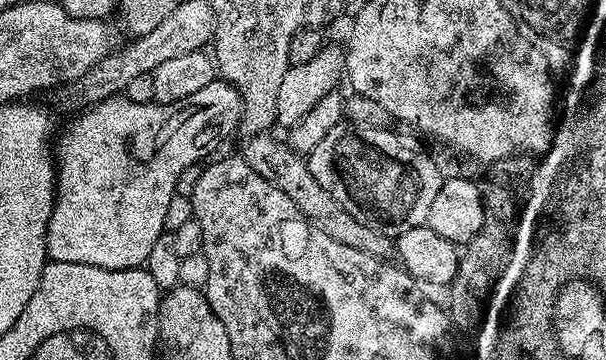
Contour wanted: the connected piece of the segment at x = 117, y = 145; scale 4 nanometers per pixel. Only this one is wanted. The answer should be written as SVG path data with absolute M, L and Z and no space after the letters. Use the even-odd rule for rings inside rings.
M215 78L205 89L198 93L193 93L193 97L185 97L176 103L138 103L127 98L126 94L110 95L107 99L102 99L100 103L92 103L83 111L67 128L63 131L59 143L54 144L53 158L57 168L57 178L55 181L55 204L50 211L49 225L47 226L47 257L52 263L76 263L77 265L97 265L101 269L116 271L117 269L129 269L130 267L143 267L147 262L149 253L153 250L153 245L157 245L157 237L165 234L165 215L169 210L169 203L176 195L175 186L177 177L189 169L189 165L206 160L214 156L219 146L230 137L236 134L239 117L243 102L237 93L237 89L232 83L223 82L222 78Z

